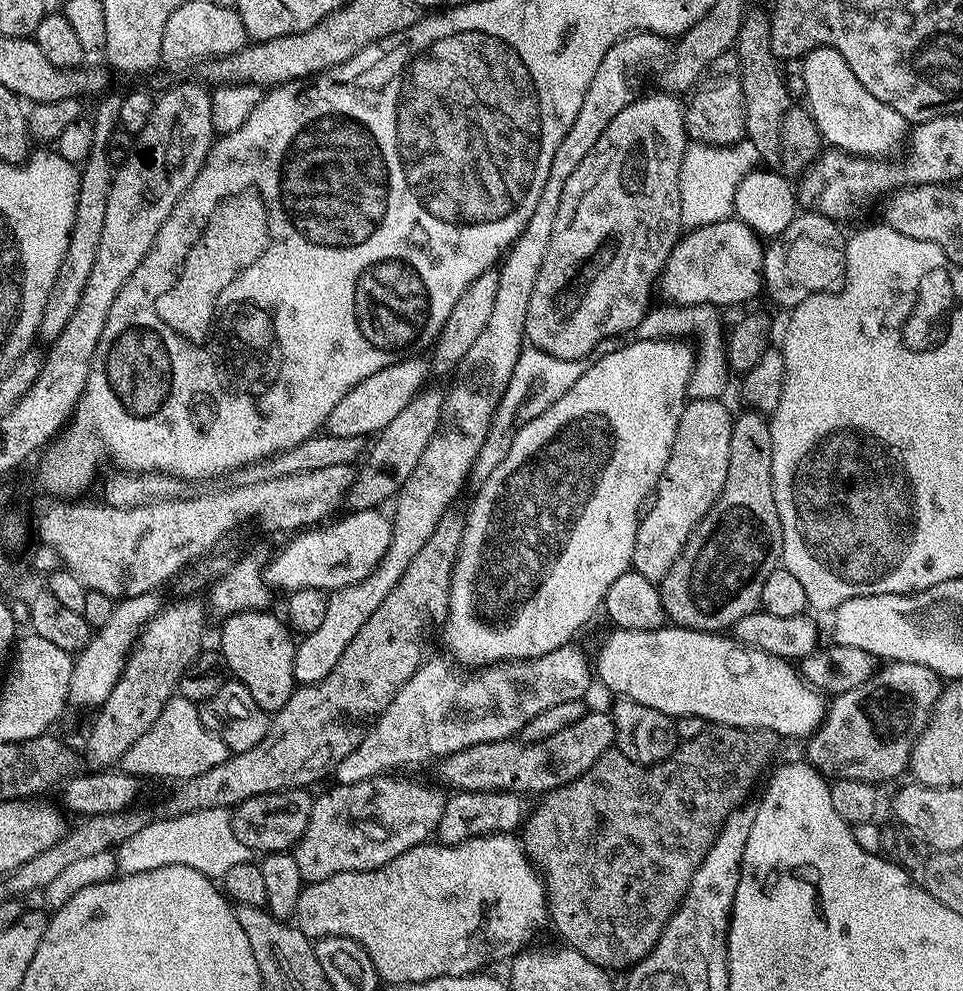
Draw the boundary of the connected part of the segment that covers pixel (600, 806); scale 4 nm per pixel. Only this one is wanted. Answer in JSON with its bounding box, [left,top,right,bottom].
[522,723,778,970]

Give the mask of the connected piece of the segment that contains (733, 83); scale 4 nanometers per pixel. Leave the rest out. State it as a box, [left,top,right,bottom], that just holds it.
[684,51,747,148]

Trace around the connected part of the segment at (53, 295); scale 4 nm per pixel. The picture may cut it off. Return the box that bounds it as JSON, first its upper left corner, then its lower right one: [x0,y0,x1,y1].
[39,94,123,342]

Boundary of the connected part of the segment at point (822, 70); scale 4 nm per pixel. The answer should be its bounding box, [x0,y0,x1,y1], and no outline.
[798,46,909,158]

